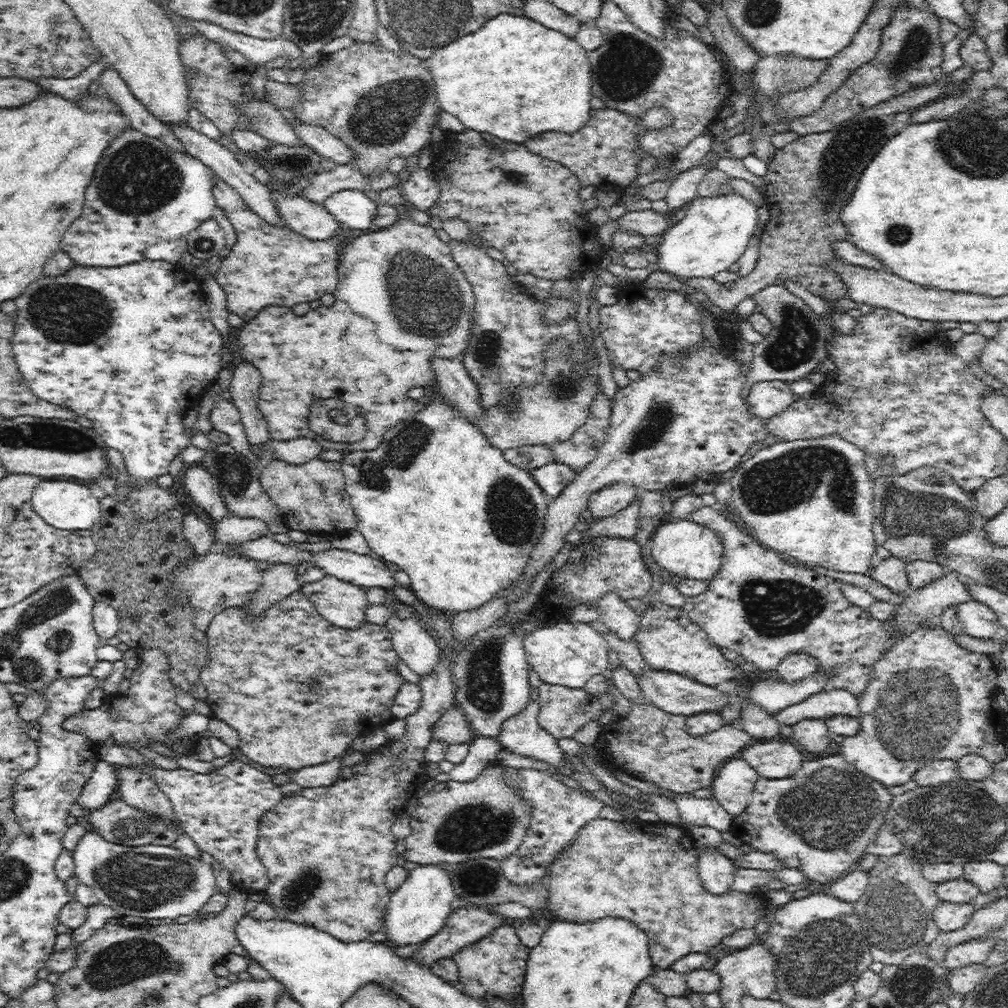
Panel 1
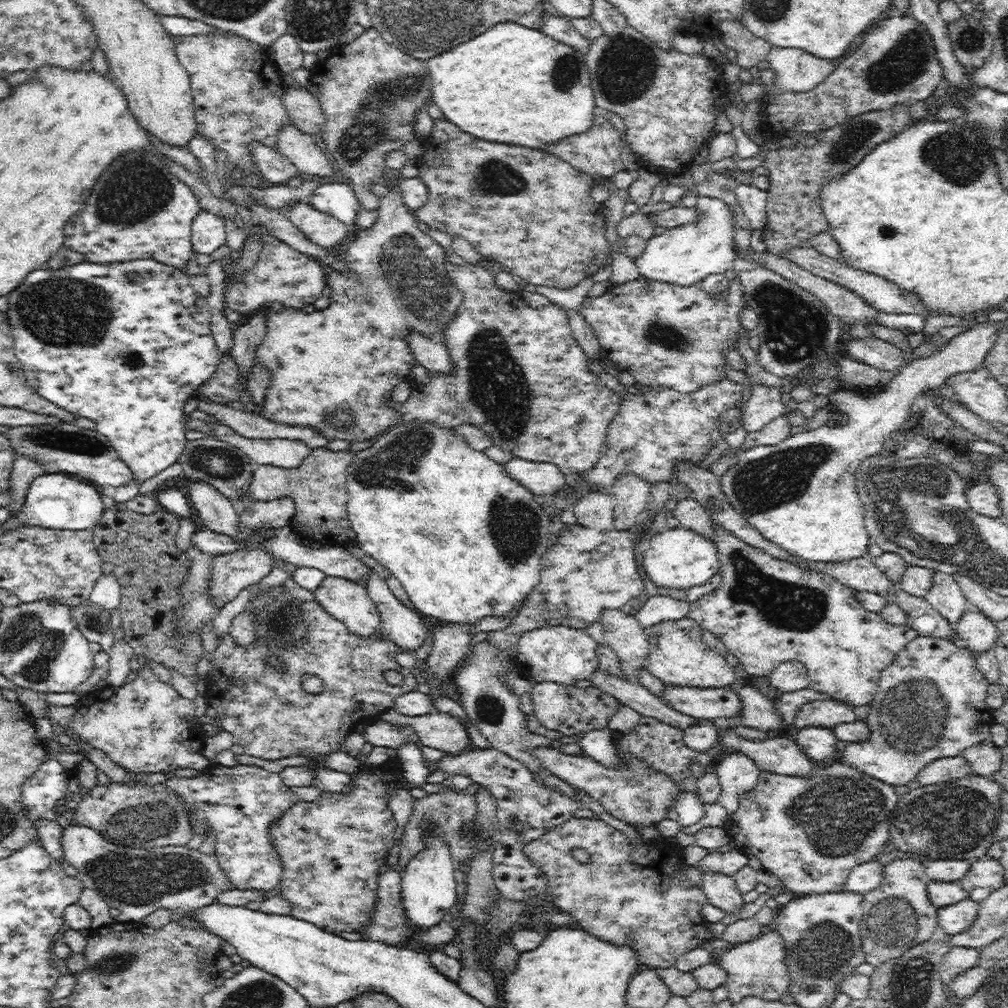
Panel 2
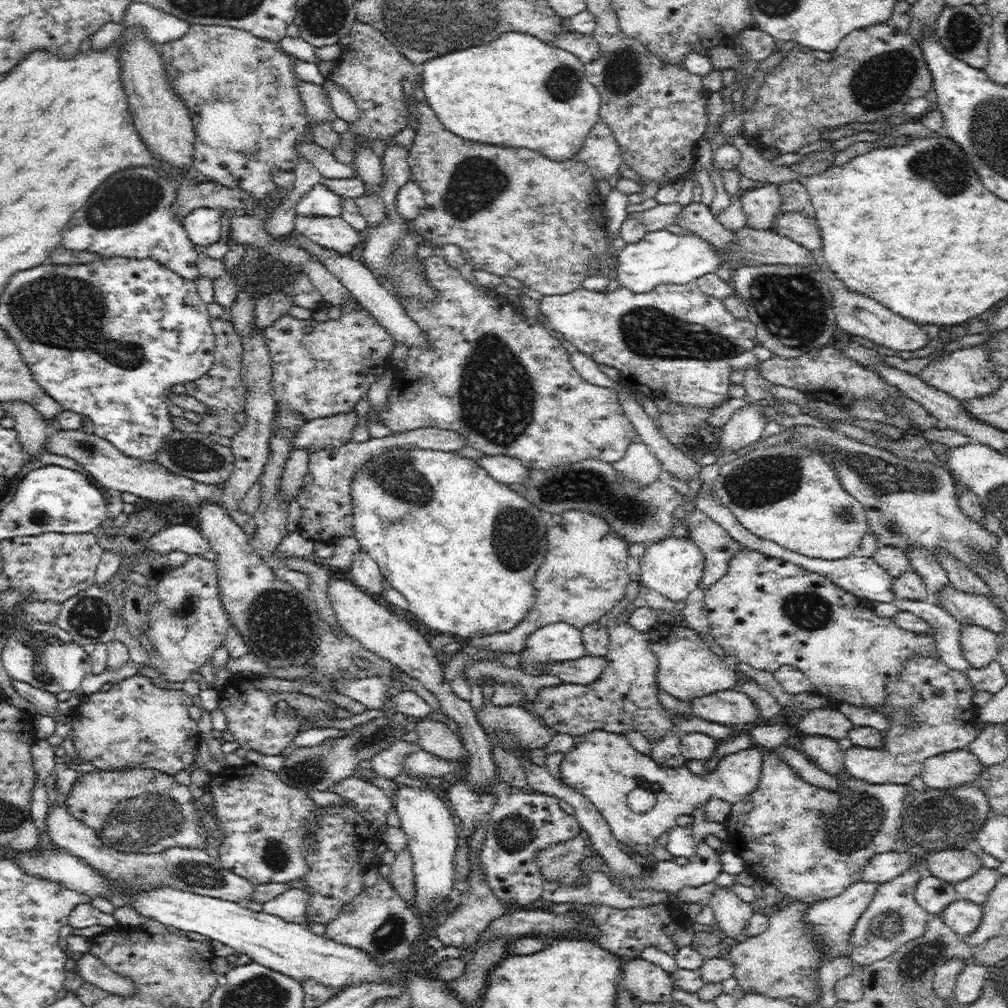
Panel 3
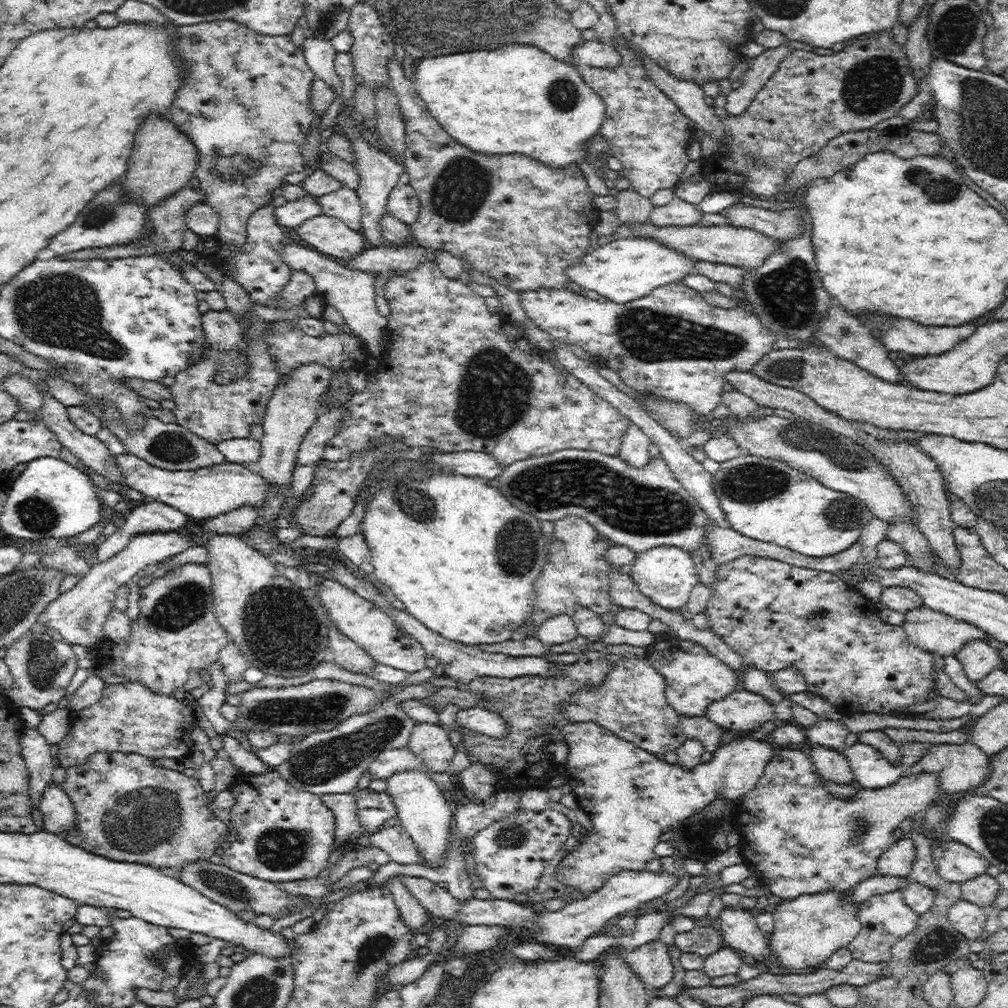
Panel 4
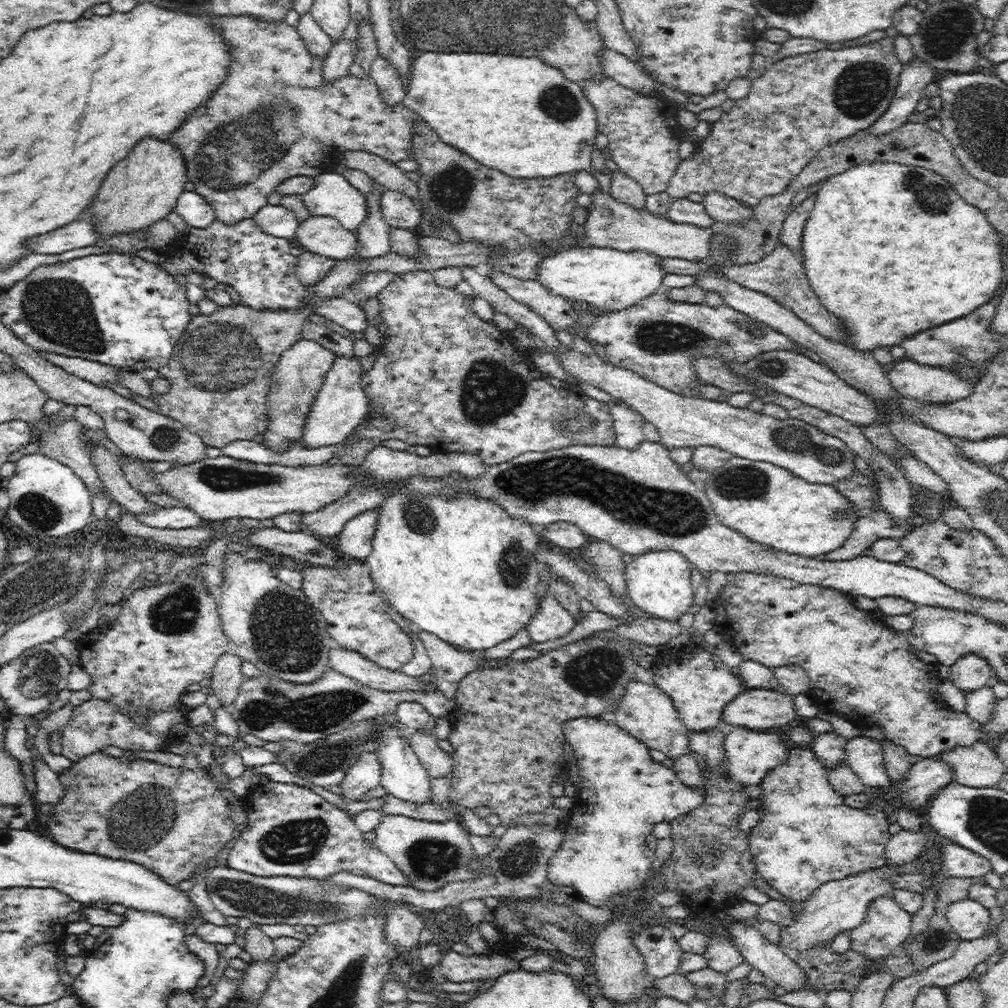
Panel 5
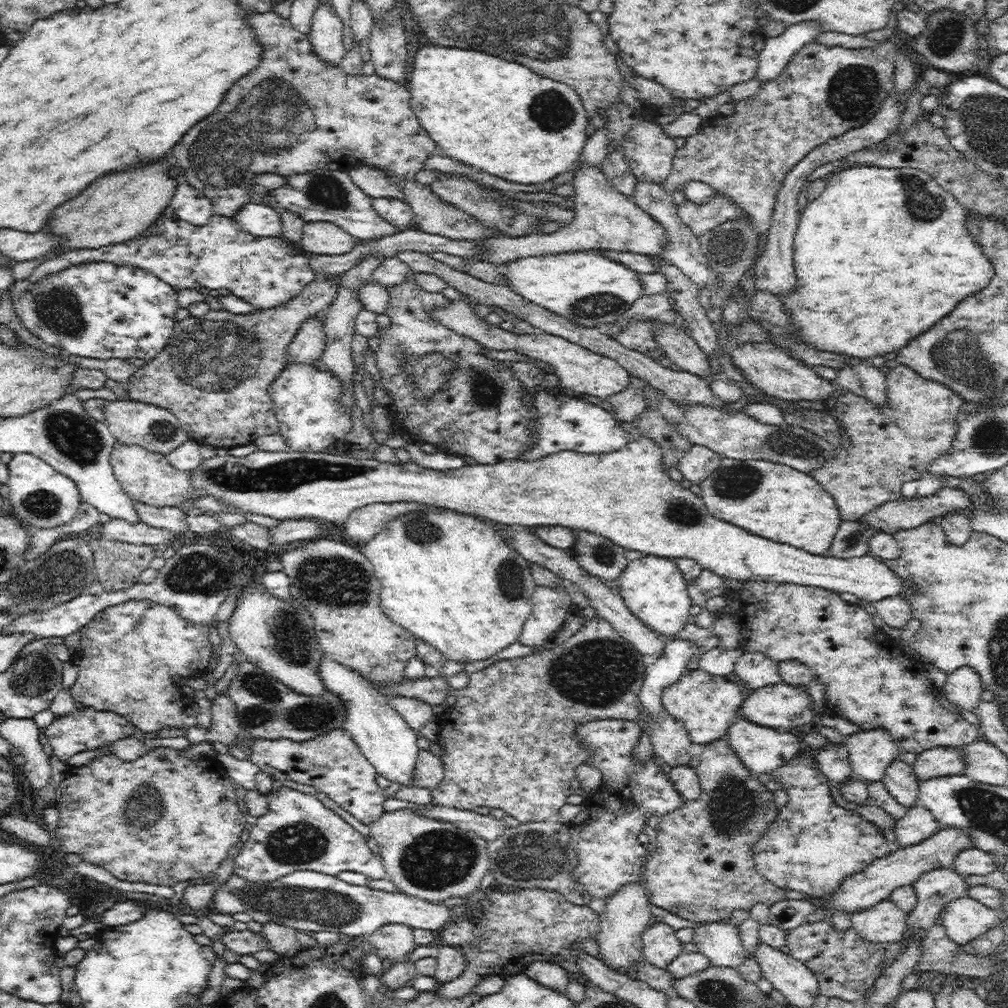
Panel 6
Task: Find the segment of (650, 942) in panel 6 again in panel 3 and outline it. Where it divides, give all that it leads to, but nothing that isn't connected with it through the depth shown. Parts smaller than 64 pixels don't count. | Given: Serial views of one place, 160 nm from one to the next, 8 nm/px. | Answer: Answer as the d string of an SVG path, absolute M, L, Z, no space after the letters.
M642 958L622 963L621 984L641 1002L670 1003L675 981L669 970Z

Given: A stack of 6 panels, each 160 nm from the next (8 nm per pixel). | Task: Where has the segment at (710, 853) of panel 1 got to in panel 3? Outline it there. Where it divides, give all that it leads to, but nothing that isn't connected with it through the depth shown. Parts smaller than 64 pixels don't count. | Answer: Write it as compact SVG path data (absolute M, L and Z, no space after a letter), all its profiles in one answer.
M720 886L714 890L708 902L714 911L716 924L727 936L738 940L745 938L746 926L756 911L755 904L749 905L740 900L734 890Z

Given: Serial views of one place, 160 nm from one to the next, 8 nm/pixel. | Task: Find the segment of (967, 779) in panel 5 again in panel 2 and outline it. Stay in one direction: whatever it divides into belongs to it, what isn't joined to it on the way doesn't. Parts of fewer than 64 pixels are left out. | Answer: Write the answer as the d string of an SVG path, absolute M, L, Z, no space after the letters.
M958 755L933 760L922 768L916 779L922 786L928 786L948 782L952 779L961 779L972 773L968 761L963 755Z

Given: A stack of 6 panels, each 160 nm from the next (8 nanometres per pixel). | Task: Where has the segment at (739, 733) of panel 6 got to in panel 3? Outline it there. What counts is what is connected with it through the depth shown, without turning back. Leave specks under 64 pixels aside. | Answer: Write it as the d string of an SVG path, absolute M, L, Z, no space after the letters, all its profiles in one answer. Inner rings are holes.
M592 730L592 732L580 735L570 752L565 752L564 755L565 757L559 766L561 780L594 803L594 806L610 825L612 835L614 835L614 839L618 840L619 844L629 846L633 852L644 857L652 854L661 834L676 826L676 818L680 814L691 815L696 808L702 807L711 798L721 798L733 805L750 796L750 793L754 792L754 789L759 785L763 765L762 748L752 746L747 749L734 750L732 754L724 756L710 774L696 775L686 765L674 768L658 764L650 755L640 753L634 749L626 739L625 734L598 730ZM634 788L654 792L656 806L650 812L644 812L644 814L630 812L628 794Z

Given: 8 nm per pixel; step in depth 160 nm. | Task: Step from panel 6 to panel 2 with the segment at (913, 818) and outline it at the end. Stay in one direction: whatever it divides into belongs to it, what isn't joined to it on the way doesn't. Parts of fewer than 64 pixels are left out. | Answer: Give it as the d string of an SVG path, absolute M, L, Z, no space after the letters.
M878 858L864 864L857 864L850 872L844 891L858 893L862 896L880 887L883 880L883 868L885 866Z

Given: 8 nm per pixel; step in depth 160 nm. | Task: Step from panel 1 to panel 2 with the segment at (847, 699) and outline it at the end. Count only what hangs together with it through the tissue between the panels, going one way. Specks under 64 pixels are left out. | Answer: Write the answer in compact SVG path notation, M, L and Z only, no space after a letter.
M836 699L810 701L803 704L795 714L793 725L802 727L824 727L832 729L840 723L849 723L857 719L850 703Z

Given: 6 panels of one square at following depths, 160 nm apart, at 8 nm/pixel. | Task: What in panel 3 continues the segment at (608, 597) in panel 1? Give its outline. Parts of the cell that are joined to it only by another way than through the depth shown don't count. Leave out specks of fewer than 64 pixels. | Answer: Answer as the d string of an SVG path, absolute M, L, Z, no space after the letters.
M617 621L608 626L607 631L607 665L597 682L590 685L563 683L538 689L532 703L543 723L560 734L570 734L575 738L592 730L616 734L637 730L648 742L652 742L661 739L663 734L672 731L676 733L678 730L671 715L658 696L658 661L649 647L651 638L647 633L634 629L628 622Z

